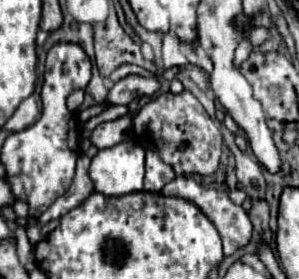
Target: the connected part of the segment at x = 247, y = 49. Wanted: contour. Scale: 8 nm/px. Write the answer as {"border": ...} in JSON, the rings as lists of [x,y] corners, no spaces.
{"border":[[[243,38],[243,40],[239,42],[239,46],[237,46],[237,52],[235,52],[235,66],[237,66],[237,68],[241,66],[241,62],[245,62],[245,60],[249,58],[251,50],[253,50],[251,42],[249,42],[247,38]]]}

